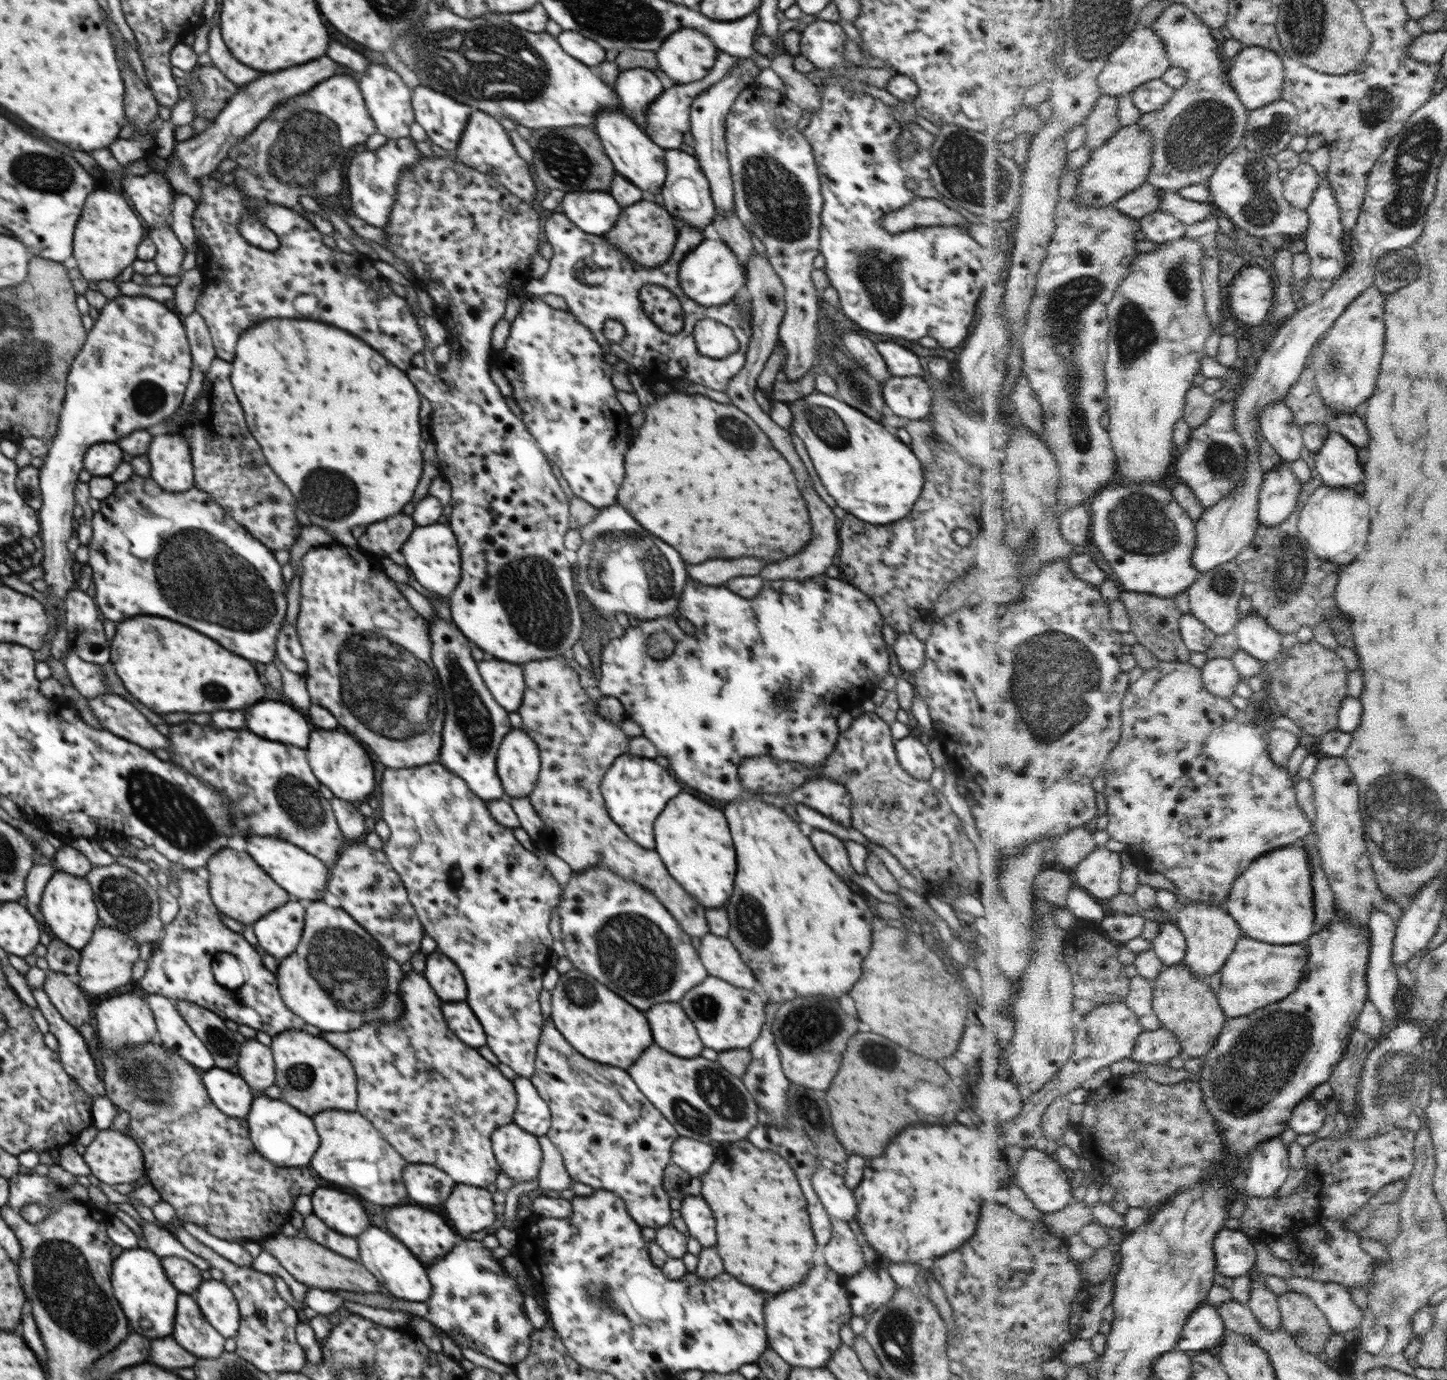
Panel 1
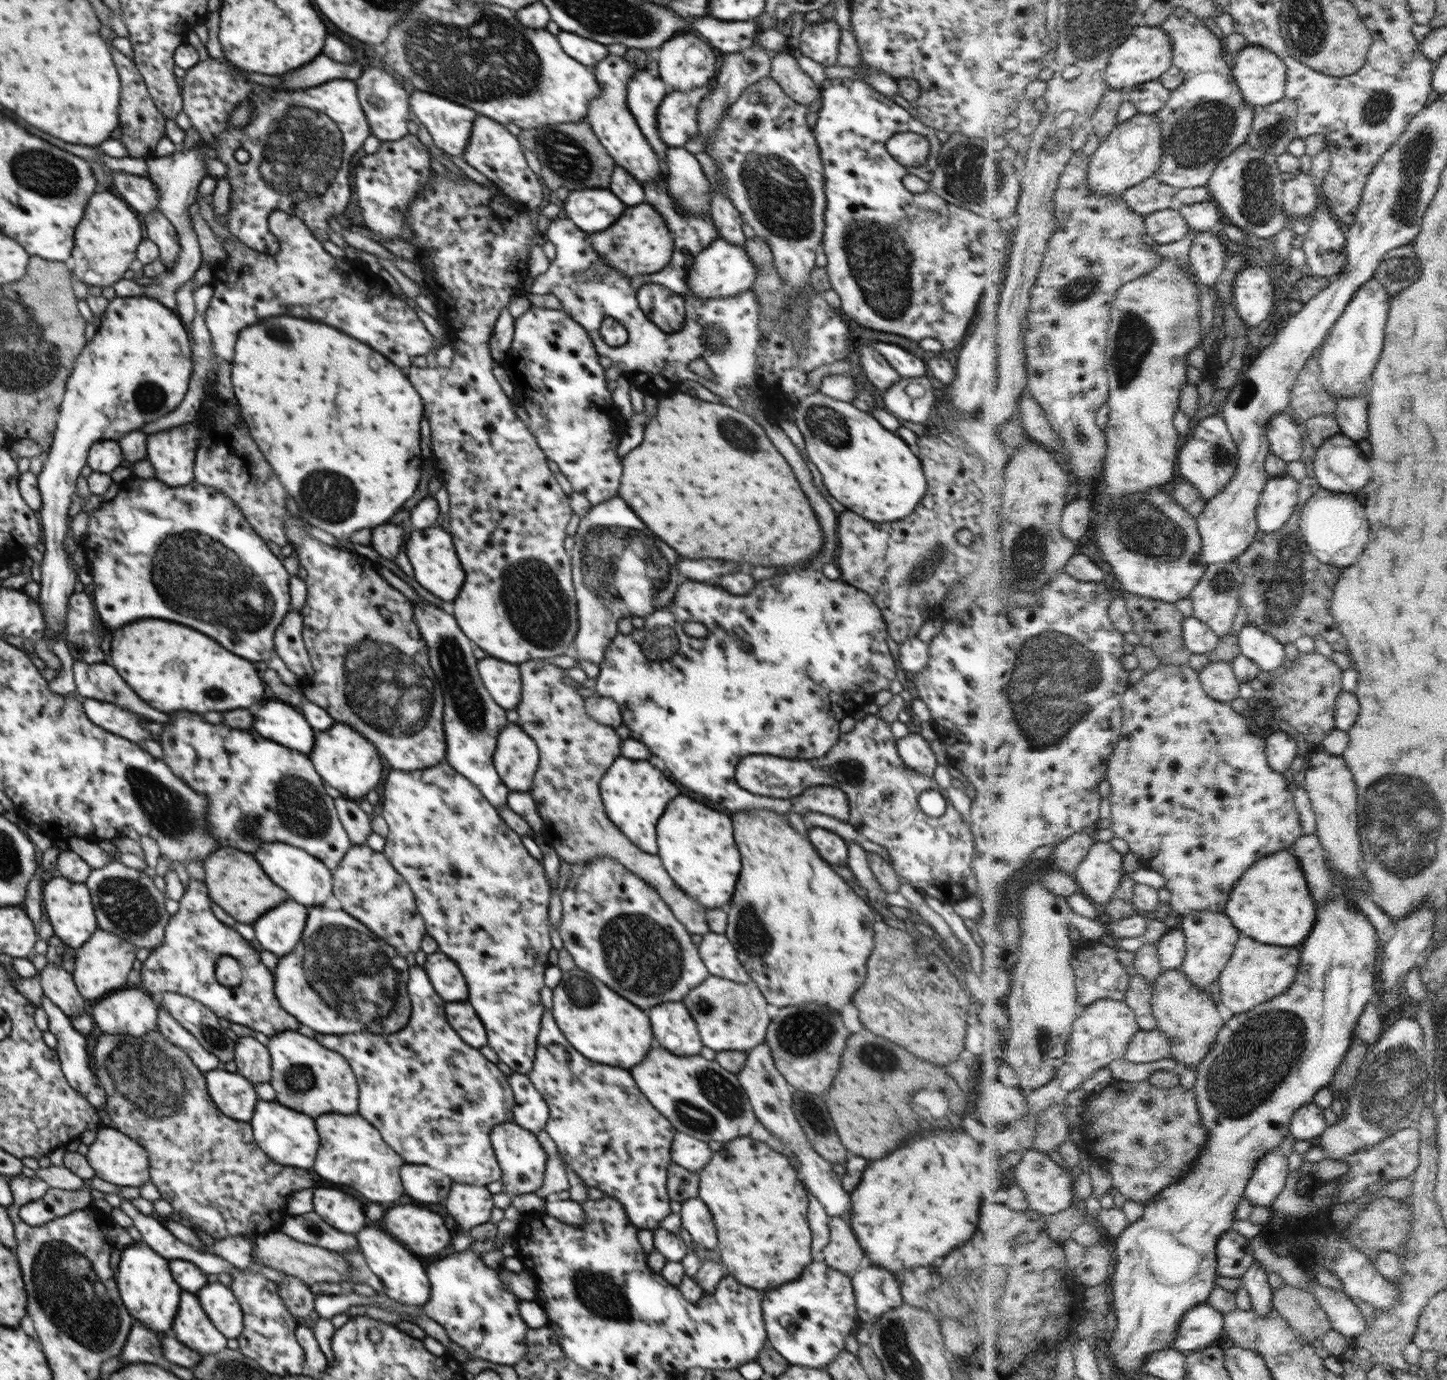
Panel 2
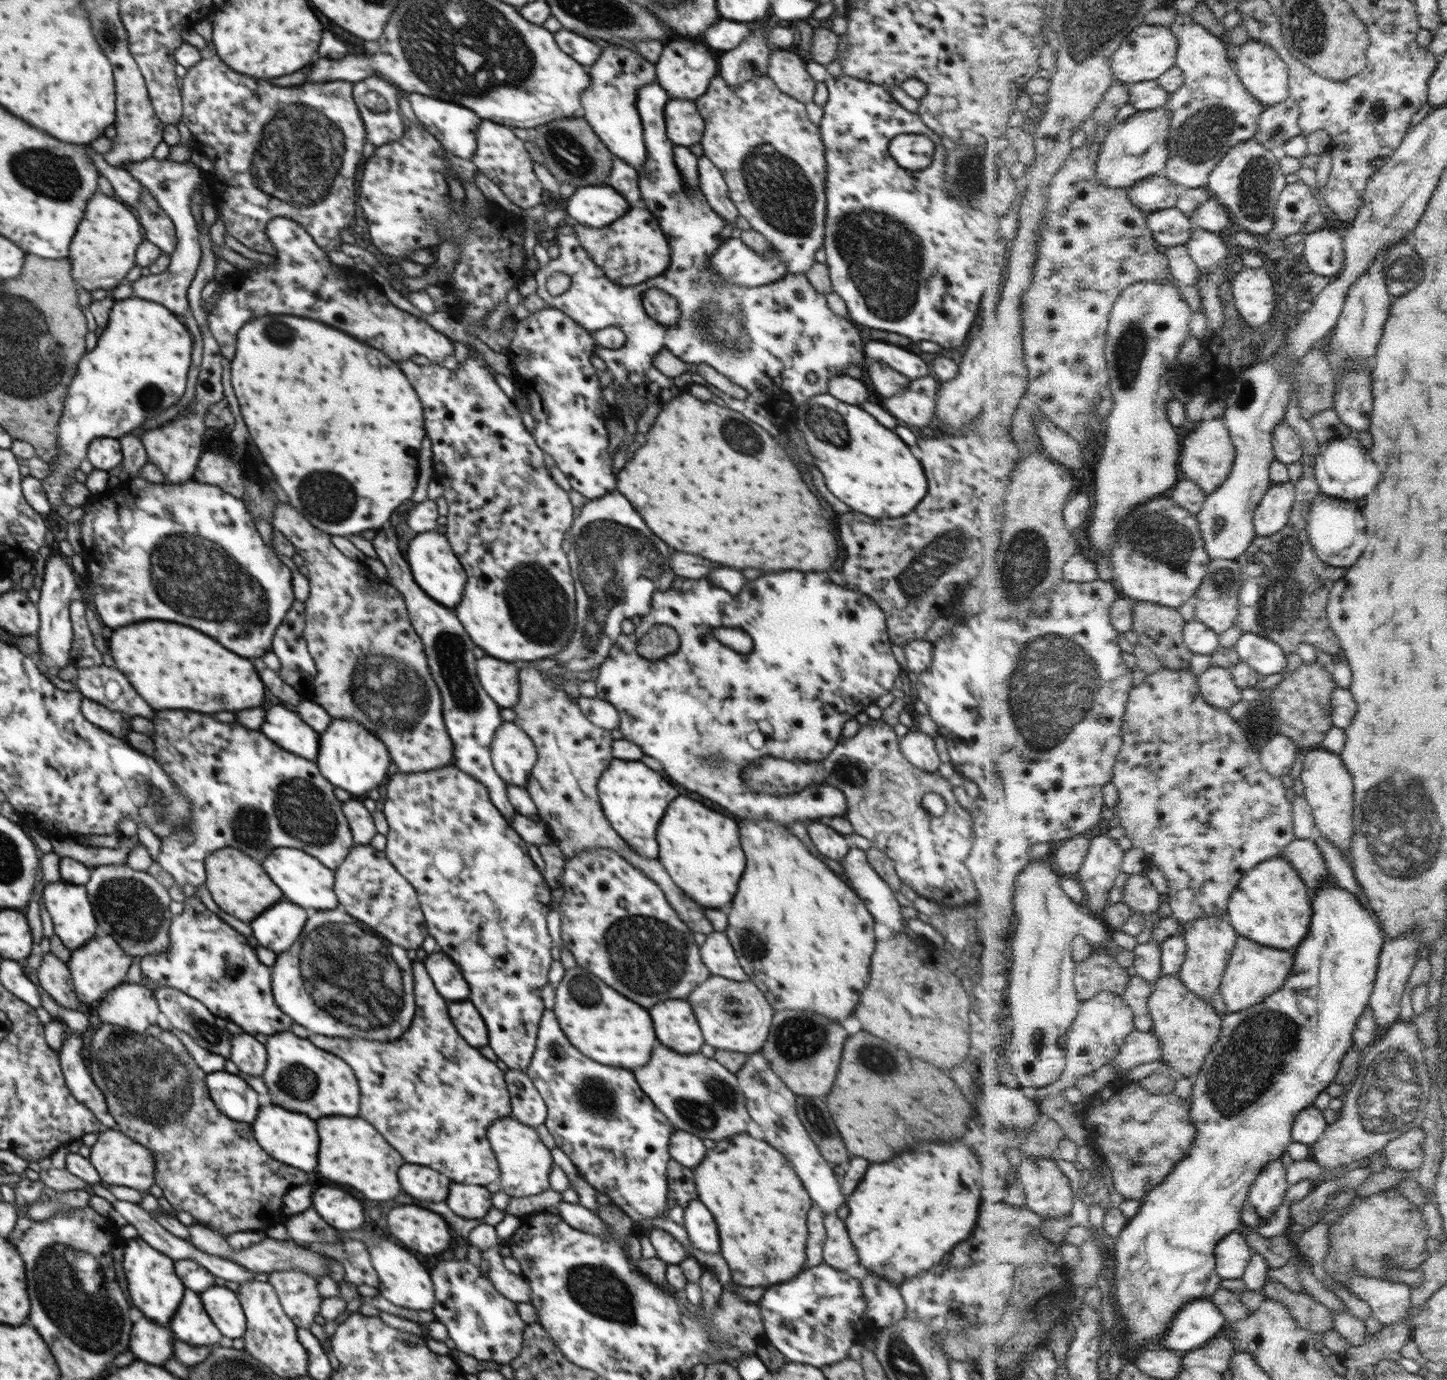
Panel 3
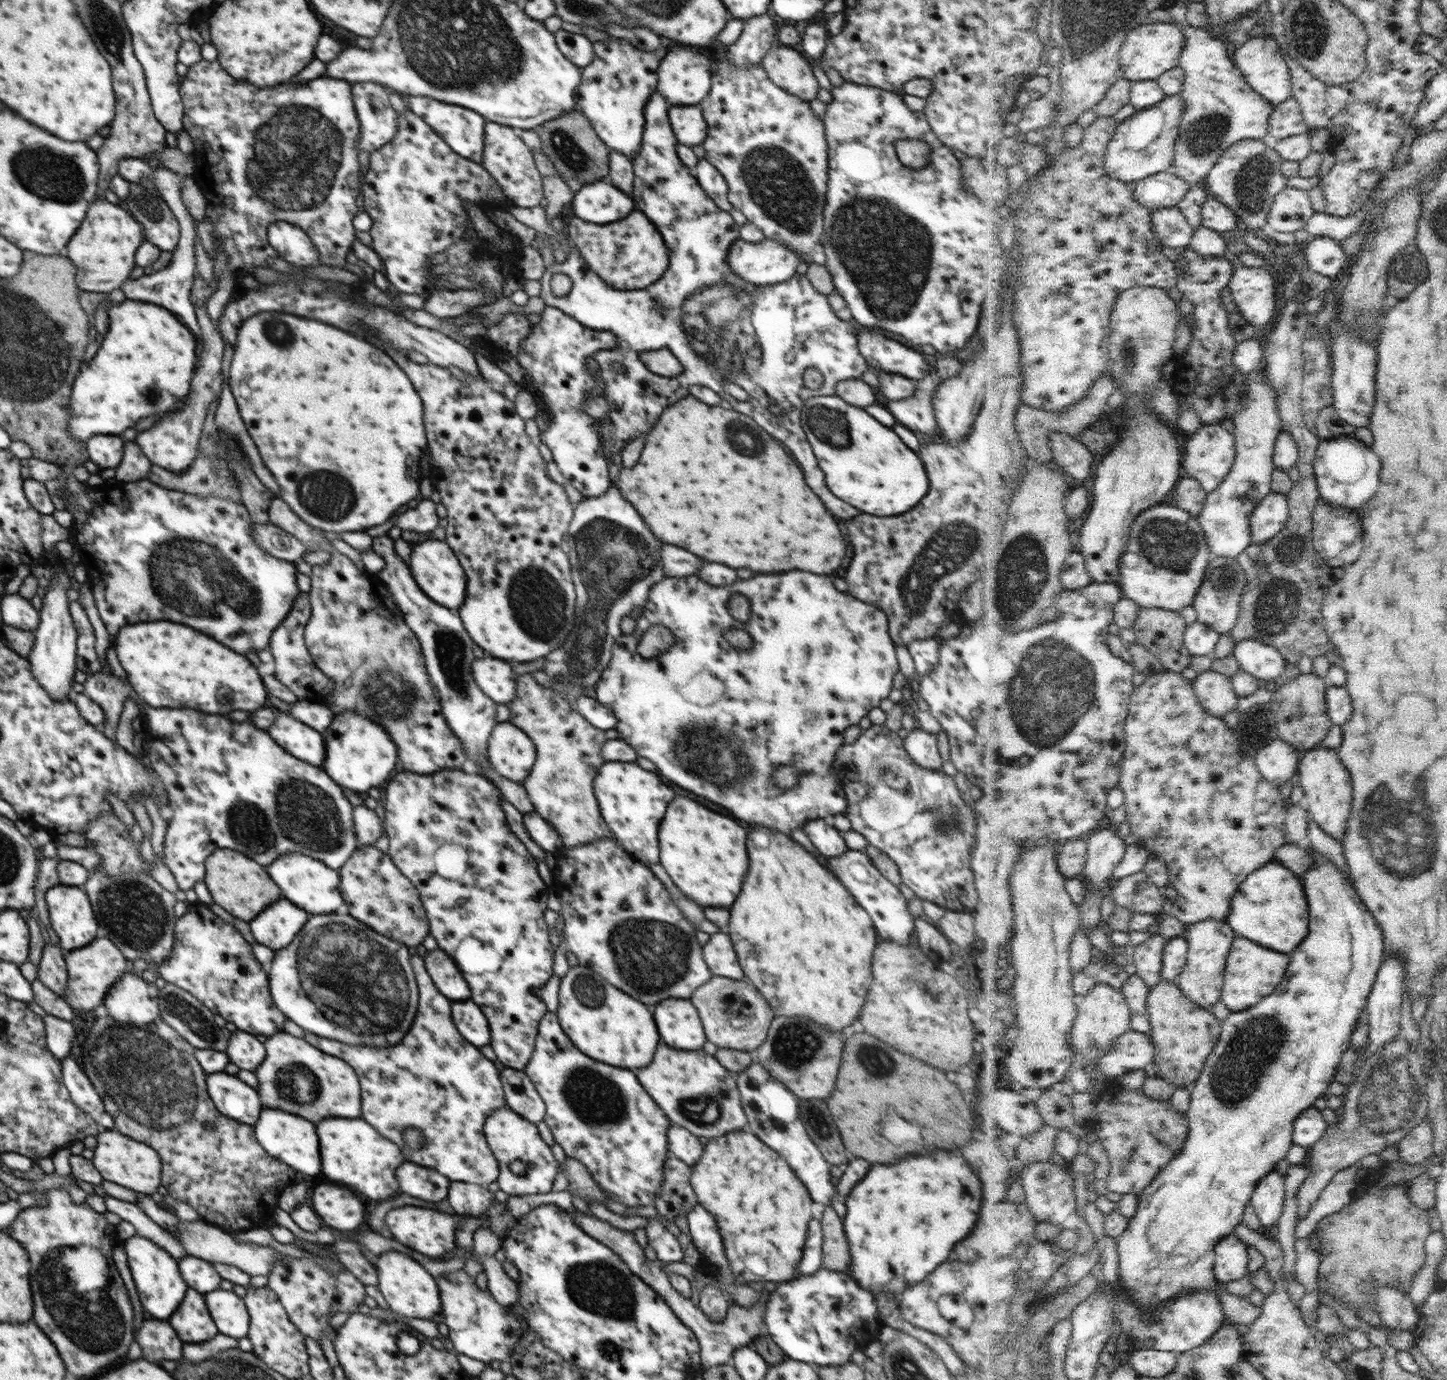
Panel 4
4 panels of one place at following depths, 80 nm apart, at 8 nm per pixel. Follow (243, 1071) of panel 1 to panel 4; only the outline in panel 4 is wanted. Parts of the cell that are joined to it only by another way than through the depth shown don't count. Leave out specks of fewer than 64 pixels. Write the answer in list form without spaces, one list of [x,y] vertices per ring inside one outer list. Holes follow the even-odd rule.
[[[240,1029],[232,1034],[225,1053],[229,1056],[229,1062],[252,1072],[255,1072],[266,1056],[264,1044],[255,1035]]]

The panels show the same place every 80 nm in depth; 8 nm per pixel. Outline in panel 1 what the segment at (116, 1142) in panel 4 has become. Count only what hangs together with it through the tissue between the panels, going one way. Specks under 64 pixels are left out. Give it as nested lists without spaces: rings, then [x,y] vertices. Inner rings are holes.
[[[112,1128],[99,1130],[82,1155],[91,1174],[106,1184],[133,1184],[145,1173],[137,1142]]]

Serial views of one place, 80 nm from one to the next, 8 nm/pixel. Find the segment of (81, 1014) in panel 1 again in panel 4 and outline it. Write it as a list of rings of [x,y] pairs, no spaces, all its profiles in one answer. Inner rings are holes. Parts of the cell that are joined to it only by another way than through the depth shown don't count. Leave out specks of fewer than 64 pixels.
[[[46,945],[37,970],[37,979],[62,998],[68,982],[65,955],[60,945]]]

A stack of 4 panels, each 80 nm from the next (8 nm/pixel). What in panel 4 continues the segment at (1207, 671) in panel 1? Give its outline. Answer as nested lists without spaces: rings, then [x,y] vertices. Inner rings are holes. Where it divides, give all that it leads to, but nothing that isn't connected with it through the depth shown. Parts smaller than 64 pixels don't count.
[[[1208,671],[1199,675],[1195,682],[1203,705],[1214,716],[1224,718],[1228,712],[1237,710],[1240,706],[1240,695],[1236,690],[1235,682],[1226,674]]]

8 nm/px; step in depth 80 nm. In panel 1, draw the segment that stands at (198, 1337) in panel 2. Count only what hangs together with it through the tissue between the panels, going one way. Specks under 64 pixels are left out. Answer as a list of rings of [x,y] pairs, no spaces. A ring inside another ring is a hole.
[[[179,1293],[176,1304],[174,1340],[203,1359],[218,1358],[224,1351],[225,1338],[202,1315],[194,1295]]]

